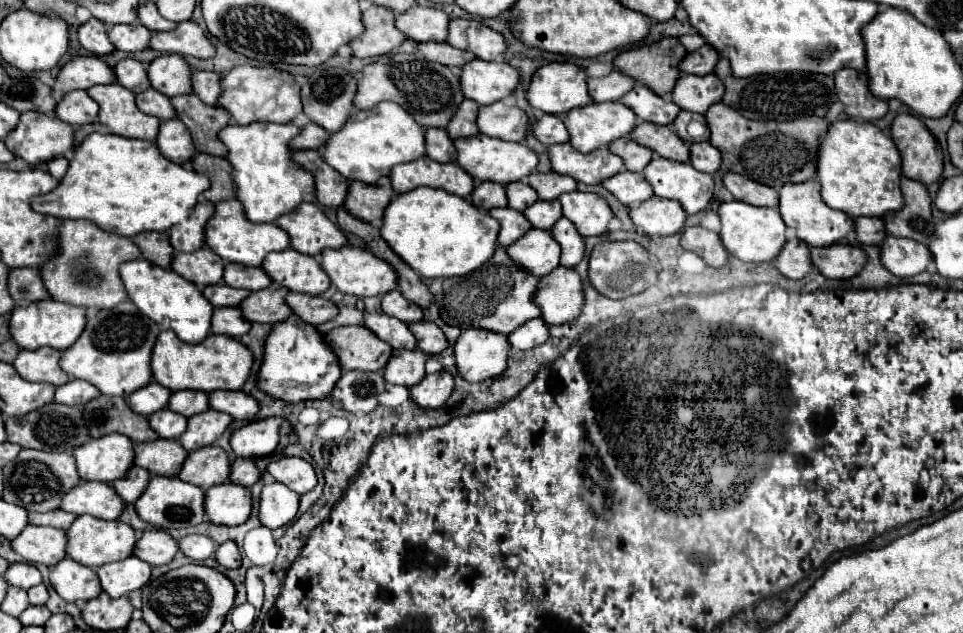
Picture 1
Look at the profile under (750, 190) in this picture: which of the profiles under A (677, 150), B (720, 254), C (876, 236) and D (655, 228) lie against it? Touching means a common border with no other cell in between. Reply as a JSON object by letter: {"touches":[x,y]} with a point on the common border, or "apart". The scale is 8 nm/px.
{"A":"apart","B":"apart","C":"apart","D":"apart"}

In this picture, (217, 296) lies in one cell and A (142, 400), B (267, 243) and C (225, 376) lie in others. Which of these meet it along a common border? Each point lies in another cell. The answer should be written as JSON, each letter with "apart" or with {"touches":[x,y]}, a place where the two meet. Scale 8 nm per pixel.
{"A":"apart","B":"apart","C":"apart"}

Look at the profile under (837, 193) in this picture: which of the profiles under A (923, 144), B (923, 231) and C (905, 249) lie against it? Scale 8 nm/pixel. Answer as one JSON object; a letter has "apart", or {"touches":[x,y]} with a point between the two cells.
{"A":{"touches":[897,151]},"B":{"touches":[902,198]},"C":"apart"}

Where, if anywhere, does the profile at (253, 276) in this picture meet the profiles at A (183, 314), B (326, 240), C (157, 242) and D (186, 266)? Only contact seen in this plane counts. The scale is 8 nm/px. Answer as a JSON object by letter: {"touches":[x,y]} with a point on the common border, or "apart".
{"A":"apart","B":"apart","C":"apart","D":{"touches":[222,273]}}

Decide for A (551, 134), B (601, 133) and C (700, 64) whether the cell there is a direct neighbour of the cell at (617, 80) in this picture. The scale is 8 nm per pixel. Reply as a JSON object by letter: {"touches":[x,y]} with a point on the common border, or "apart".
{"A":"apart","B":{"touches":[605,101]},"C":"apart"}

